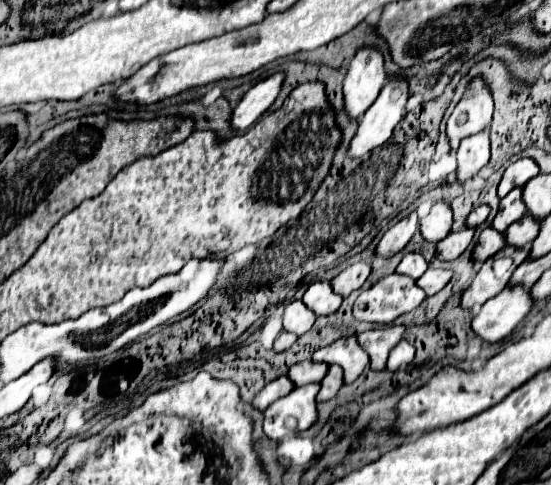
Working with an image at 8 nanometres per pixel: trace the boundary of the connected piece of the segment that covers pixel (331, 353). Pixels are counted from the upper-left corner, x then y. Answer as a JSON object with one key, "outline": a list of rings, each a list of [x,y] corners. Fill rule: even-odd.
{"outline":[[[350,335],[350,337],[340,337],[338,341],[314,351],[312,361],[340,365],[344,371],[344,375],[342,375],[344,383],[354,383],[362,375],[362,371],[366,369],[368,355],[358,345],[356,335]]]}

